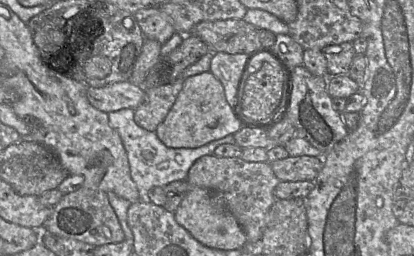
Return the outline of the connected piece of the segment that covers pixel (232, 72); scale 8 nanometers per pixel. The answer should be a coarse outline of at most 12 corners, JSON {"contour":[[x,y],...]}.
{"contour":[[213,52],[210,71],[231,107],[238,97],[246,54]]}

